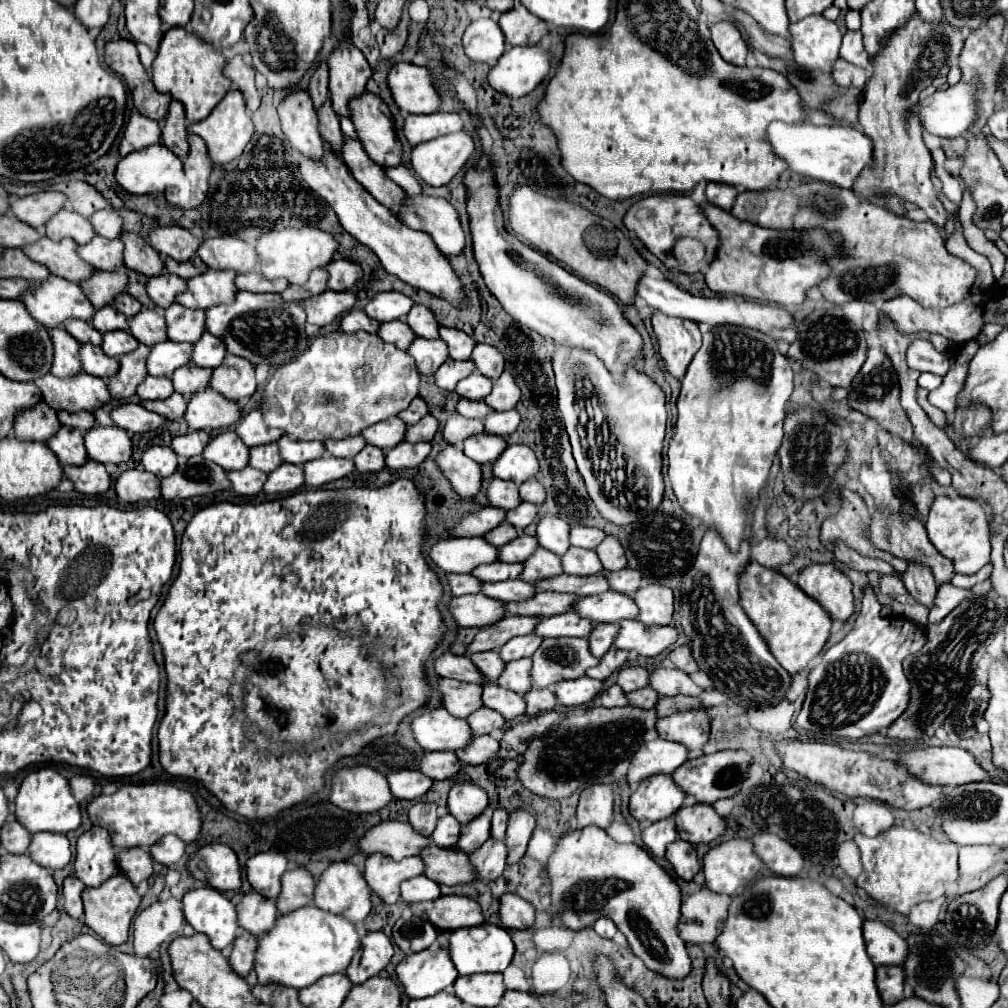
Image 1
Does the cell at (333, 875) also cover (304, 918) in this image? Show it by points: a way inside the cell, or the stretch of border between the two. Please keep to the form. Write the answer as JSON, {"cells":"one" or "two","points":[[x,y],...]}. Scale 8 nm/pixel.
{"cells":"two","points":[[314,904],[317,907],[323,909],[323,911],[344,915],[347,919],[352,920],[354,924],[358,925]]}

